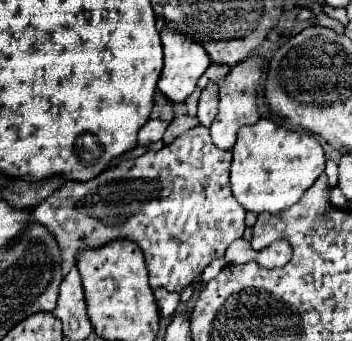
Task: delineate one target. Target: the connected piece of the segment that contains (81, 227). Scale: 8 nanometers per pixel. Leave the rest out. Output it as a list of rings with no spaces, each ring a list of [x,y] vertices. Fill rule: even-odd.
[[[198,125],[182,133],[174,143],[162,147],[160,151],[148,151],[142,157],[120,161],[90,181],[66,181],[62,189],[34,207],[30,217],[32,221],[44,223],[58,239],[64,275],[76,265],[76,253],[80,247],[100,247],[116,237],[126,237],[138,243],[144,253],[150,273],[150,287],[182,293],[202,275],[210,261],[224,257],[228,245],[240,239],[246,229],[246,211],[230,193],[230,163],[232,153],[218,149],[210,139],[210,131],[204,125]]]

